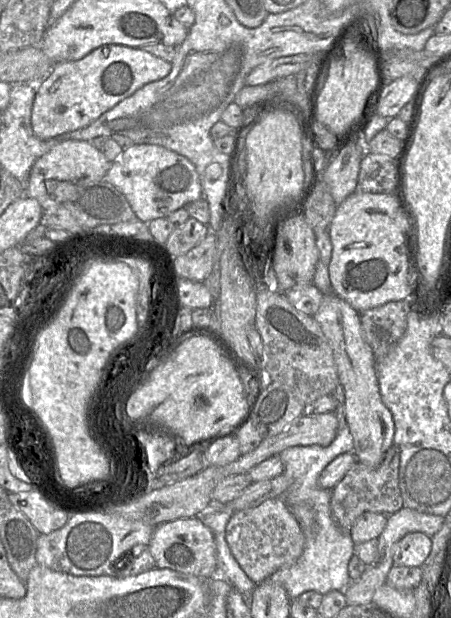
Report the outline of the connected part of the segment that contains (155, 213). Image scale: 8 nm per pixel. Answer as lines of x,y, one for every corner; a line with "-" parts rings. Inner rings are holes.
133,144
112,162
104,180
126,197
136,217
149,223
203,197
198,173
186,157
154,144

